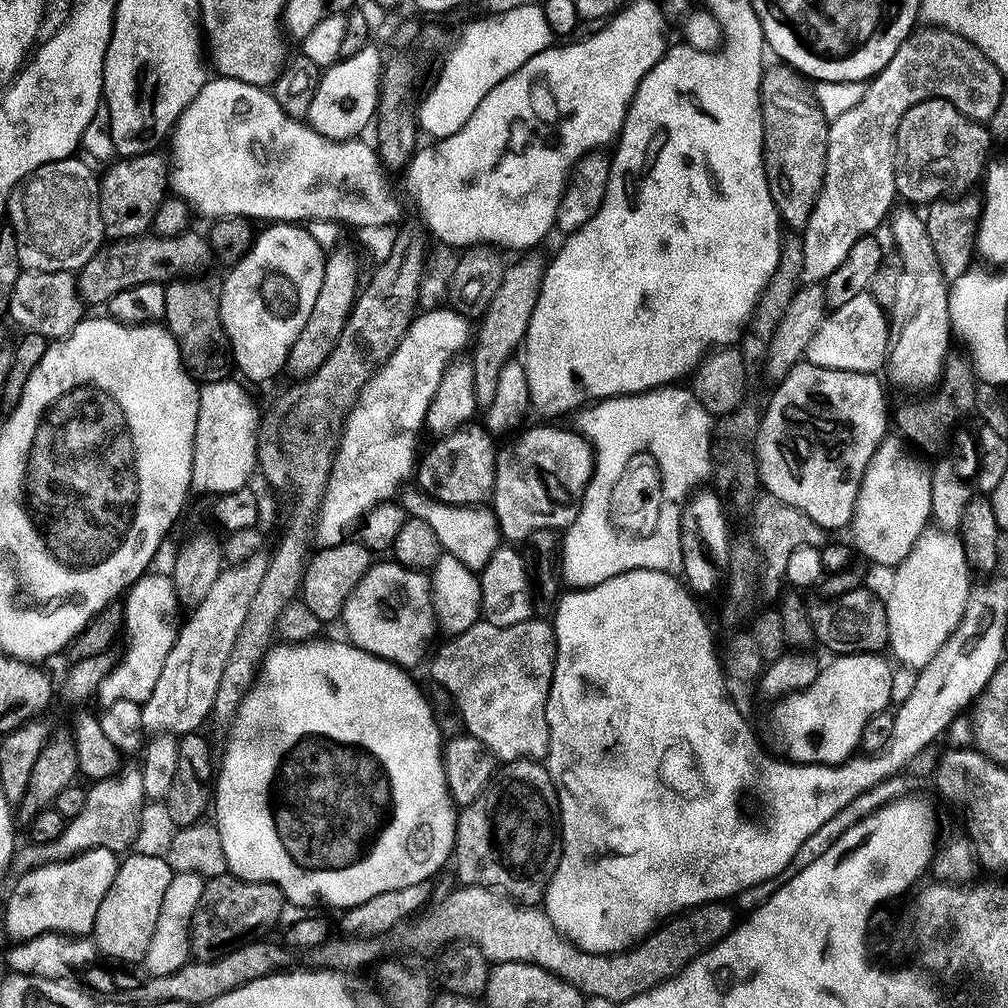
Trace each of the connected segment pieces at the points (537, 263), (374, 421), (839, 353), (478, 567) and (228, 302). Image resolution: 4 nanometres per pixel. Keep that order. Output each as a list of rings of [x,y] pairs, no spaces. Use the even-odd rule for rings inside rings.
[[[532,250],[524,256],[521,260],[516,260],[507,265],[504,269],[504,277],[502,278],[502,286],[498,286],[498,294],[494,294],[494,298],[490,302],[490,306],[484,311],[482,319],[479,321],[480,332],[478,328],[478,335],[474,340],[474,348],[476,350],[471,355],[472,369],[474,370],[474,394],[476,395],[477,409],[488,409],[491,402],[494,401],[494,396],[498,392],[500,386],[500,375],[508,362],[517,355],[518,349],[523,345],[524,335],[528,333],[530,326],[530,314],[534,314],[534,306],[538,302],[538,294],[540,287],[544,281],[544,270],[546,267],[545,257],[539,256],[539,251]]]
[[[443,307],[428,310],[409,323],[394,354],[373,373],[357,396],[356,403],[349,409],[333,455],[328,481],[321,495],[321,503],[315,517],[317,520],[314,520],[312,528],[312,542],[315,547],[336,546],[344,540],[351,539],[359,529],[365,514],[374,505],[393,499],[403,487],[406,482],[404,480],[410,472],[415,471],[418,460],[417,433],[420,428],[422,430],[425,427],[429,404],[437,393],[445,370],[460,353],[463,353],[460,351],[467,344],[469,347],[474,334],[473,329],[472,332],[470,330],[471,323],[467,317],[451,307]]]
[[[869,291],[863,292],[825,315],[822,326],[818,326],[818,334],[814,334],[814,342],[810,342],[806,360],[830,370],[876,374],[885,367],[888,359],[889,339],[889,313],[880,307]]]
[[[405,487],[399,493],[398,503],[404,507],[404,511],[409,517],[430,522],[430,526],[434,526],[434,534],[438,534],[441,549],[447,555],[458,558],[470,571],[480,573],[486,562],[490,562],[492,555],[502,547],[500,524],[496,521],[495,512],[488,506],[448,504],[425,492],[423,487],[415,487]]]
[[[272,222],[255,233],[254,239],[243,249],[244,257],[224,276],[224,285],[218,288],[220,317],[228,335],[230,360],[248,380],[272,380],[285,371],[291,347],[306,326],[322,288],[325,253],[307,230],[296,222]]]

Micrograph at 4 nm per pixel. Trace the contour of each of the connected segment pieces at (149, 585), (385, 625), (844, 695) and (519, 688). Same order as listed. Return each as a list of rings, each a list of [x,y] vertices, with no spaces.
[[[149,575],[143,581],[144,593],[133,591],[123,597],[125,610],[123,631],[132,635],[132,645],[125,650],[124,660],[117,659],[108,676],[102,678],[98,693],[101,705],[107,706],[119,700],[129,700],[143,705],[144,701],[150,698],[150,694],[154,694],[154,686],[162,675],[162,666],[166,666],[166,656],[170,654],[176,641],[177,625],[168,624],[168,620],[176,616],[175,606],[168,604],[169,577],[167,575],[151,576]]]
[[[387,559],[381,564],[380,561],[373,563],[362,582],[354,586],[354,594],[346,598],[342,625],[348,631],[347,639],[357,648],[412,670],[438,630],[431,577],[421,569],[407,568],[395,559]]]
[[[855,652],[849,656],[837,655],[832,658],[829,664],[825,663],[820,669],[818,678],[810,685],[809,688],[804,688],[801,692],[789,692],[788,695],[779,697],[775,701],[776,704],[772,708],[772,713],[768,716],[768,732],[772,735],[772,740],[776,744],[780,744],[780,748],[785,752],[787,759],[794,764],[843,764],[860,748],[860,739],[862,738],[862,730],[866,726],[866,722],[870,722],[870,718],[874,718],[879,712],[885,711],[891,705],[890,686],[893,665],[888,665],[884,661],[883,655],[875,652]]]
[[[483,618],[476,621],[464,632],[455,633],[436,652],[432,660],[432,676],[441,684],[443,691],[450,697],[457,711],[460,712],[461,721],[464,724],[464,731],[473,736],[482,746],[488,748],[497,761],[507,762],[509,760],[535,760],[543,761],[548,754],[548,723],[546,722],[546,704],[552,685],[554,674],[554,662],[556,661],[556,632],[547,619],[529,618],[518,622],[514,626],[494,626],[489,620]]]

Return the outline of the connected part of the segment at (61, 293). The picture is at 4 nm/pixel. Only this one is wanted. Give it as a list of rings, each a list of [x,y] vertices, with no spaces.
[[[21,271],[20,277],[14,282],[14,288],[10,290],[10,302],[8,303],[7,319],[10,318],[24,332],[33,332],[47,336],[49,341],[69,336],[74,326],[85,319],[86,304],[81,299],[77,288],[77,277],[70,272],[30,272]]]

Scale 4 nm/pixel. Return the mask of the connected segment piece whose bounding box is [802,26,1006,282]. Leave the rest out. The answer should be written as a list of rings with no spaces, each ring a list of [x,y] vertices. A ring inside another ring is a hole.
[[[920,26],[912,31],[902,42],[902,46],[894,50],[894,58],[886,62],[877,76],[867,81],[862,102],[858,102],[858,106],[853,106],[851,110],[846,110],[846,114],[828,125],[828,139],[824,142],[824,185],[816,195],[816,204],[808,215],[808,221],[802,226],[803,279],[808,282],[823,282],[842,263],[842,258],[846,258],[850,246],[854,246],[854,242],[862,237],[875,233],[884,211],[886,216],[893,207],[892,200],[897,199],[892,169],[896,127],[902,114],[906,114],[910,106],[918,106],[918,102],[923,100],[949,100],[959,112],[966,114],[966,118],[988,122],[1006,90],[1004,80],[1005,73],[996,69],[994,62],[990,62],[990,58],[986,58],[986,54],[982,54],[982,50],[978,50],[978,46],[974,46],[966,38],[945,28],[931,26]]]

